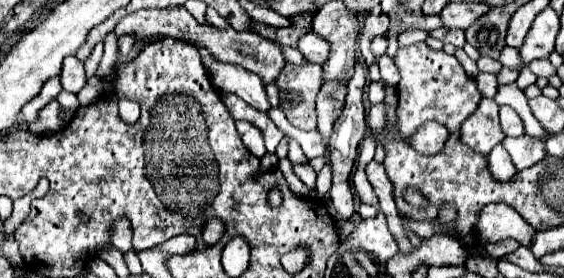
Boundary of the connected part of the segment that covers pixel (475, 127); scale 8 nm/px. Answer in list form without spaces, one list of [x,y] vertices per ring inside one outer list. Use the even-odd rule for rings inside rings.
[[[483,99],[479,109],[461,125],[461,141],[481,155],[487,155],[505,139],[499,125],[499,105],[493,99]]]

